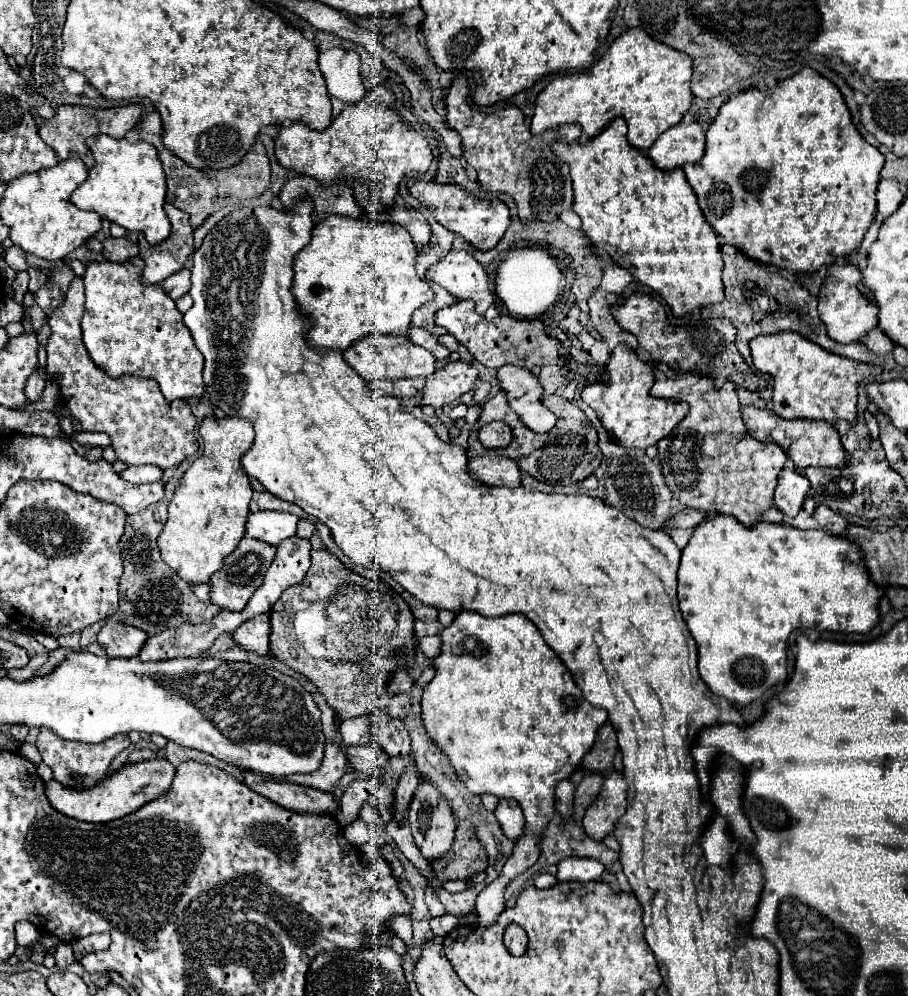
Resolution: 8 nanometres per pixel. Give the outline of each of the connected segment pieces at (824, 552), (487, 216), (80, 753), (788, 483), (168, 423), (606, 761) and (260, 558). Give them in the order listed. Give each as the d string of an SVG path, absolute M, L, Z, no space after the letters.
M709 516L705 518L693 532L691 540L687 542L687 546L683 548L681 554L681 566L679 566L679 606L681 606L681 614L683 620L691 632L691 636L697 642L697 650L699 650L699 674L703 678L703 682L711 688L711 692L715 692L717 696L727 698L729 702L737 704L737 706L747 706L753 700L757 700L765 690L769 690L773 684L777 682L785 682L787 680L787 638L793 630L797 628L813 628L819 632L831 630L831 632L869 632L877 620L879 620L879 598L883 596L883 592L873 584L873 580L867 576L865 566L861 564L861 552L855 544L847 542L841 536L833 536L829 532L823 530L799 530L795 526L787 526L787 524L769 524L769 522L761 522L755 524L753 528L745 528L743 524L739 524L733 516Z
M411 178L409 180L409 192L427 208L431 208L435 220L439 224L443 224L445 228L453 230L455 234L463 236L465 242L469 242L475 248L481 250L489 250L493 246L497 246L497 242L501 240L501 236L505 234L505 230L511 224L511 216L509 216L509 206L503 202L489 202L489 200L481 200L477 196L473 196L469 190L465 190L459 184L441 184L441 182L423 182L419 178Z
M41 728L39 738L37 738L37 748L41 752L43 762L53 770L53 778L57 782L61 782L63 786L69 788L91 788L95 786L99 780L105 778L107 768L111 764L111 760L125 750L131 744L127 734L117 734L113 736L113 740L105 740L101 744L85 744L85 742L73 742L73 740L61 740L55 732L49 732L49 728Z
M787 460L779 476L779 486L775 490L775 506L787 516L797 516L799 510L803 508L809 488L809 480L803 474L799 474L795 466Z
M75 276L65 292L65 300L51 312L51 338L47 344L47 372L59 382L61 388L61 404L65 404L71 414L81 422L81 430L87 432L107 432L111 436L111 446L117 452L117 458L127 462L129 466L139 464L157 464L161 468L169 468L175 464L181 464L187 456L195 454L199 444L193 434L195 428L195 416L185 400L173 400L169 402L161 390L159 384L151 378L137 378L137 376L119 376L111 378L105 370L101 370L91 356L87 354L81 334L81 304L83 304L83 278Z
M605 722L601 726L601 730L597 732L593 748L583 756L581 768L585 768L587 774L603 774L605 770L611 770L615 750L617 750L615 730L613 730L613 726L609 722Z
M245 536L239 542L239 546L225 558L223 568L211 576L211 602L217 604L219 608L241 612L247 606L253 592L261 586L269 564L273 562L273 556L275 556L273 546L269 546L269 544L261 542L261 540Z

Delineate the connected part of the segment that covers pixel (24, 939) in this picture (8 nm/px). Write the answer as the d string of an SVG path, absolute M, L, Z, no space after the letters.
M19 922L15 930L17 930L17 944L19 946L31 944L39 936L39 928L35 924L31 924L31 922Z

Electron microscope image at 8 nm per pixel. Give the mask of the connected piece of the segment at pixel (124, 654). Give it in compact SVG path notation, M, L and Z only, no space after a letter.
M107 622L101 628L97 642L109 658L135 658L147 638L149 636L145 632L133 626L125 626L121 622Z

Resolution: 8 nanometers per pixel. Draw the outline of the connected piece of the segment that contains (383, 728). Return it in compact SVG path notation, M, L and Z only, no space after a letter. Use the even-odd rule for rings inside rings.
M375 710L373 718L375 718L375 724L371 728L371 734L377 736L377 742L381 744L381 748L391 758L405 760L411 754L411 740L409 740L409 732L401 724L401 720L389 718L383 710ZM379 720L381 720L381 724L379 724Z

